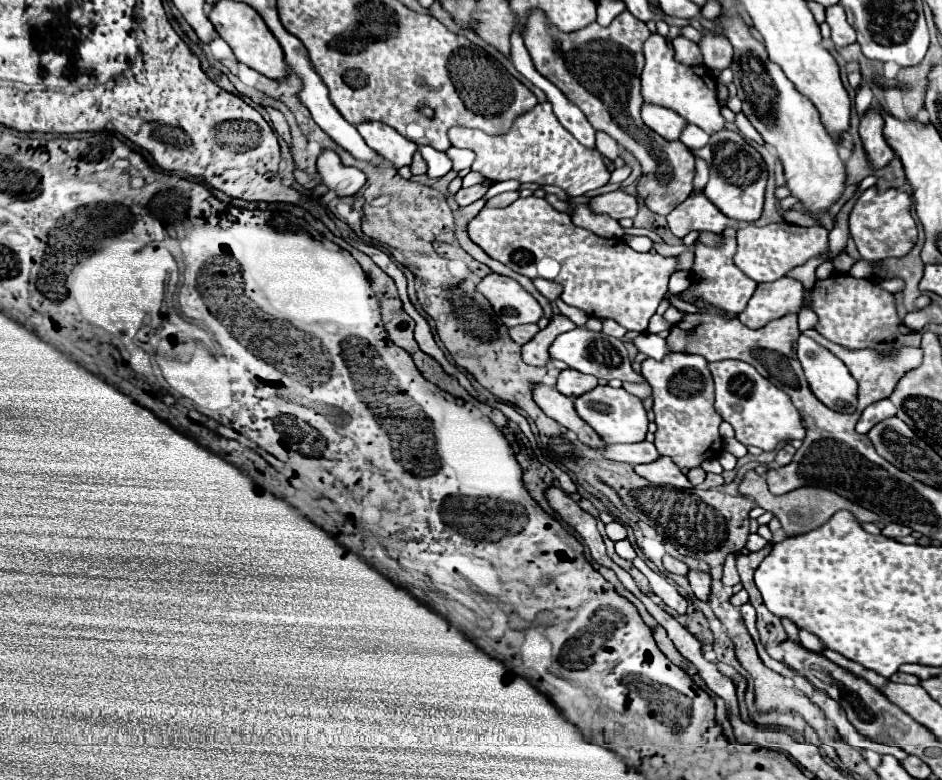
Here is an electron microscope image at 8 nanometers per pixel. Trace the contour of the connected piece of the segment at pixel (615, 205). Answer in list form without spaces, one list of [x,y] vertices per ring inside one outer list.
[[[623,190],[597,194],[589,200],[589,208],[593,214],[605,214],[613,220],[621,218],[635,218],[637,214],[637,198],[629,196]]]

